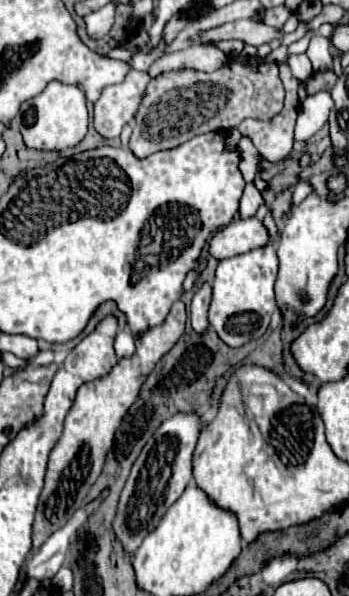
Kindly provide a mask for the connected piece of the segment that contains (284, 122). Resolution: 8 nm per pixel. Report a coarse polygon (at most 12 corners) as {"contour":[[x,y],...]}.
{"contour":[[279,63],[285,107],[271,121],[239,125],[259,155],[281,161],[293,151],[297,89],[287,63]]}

